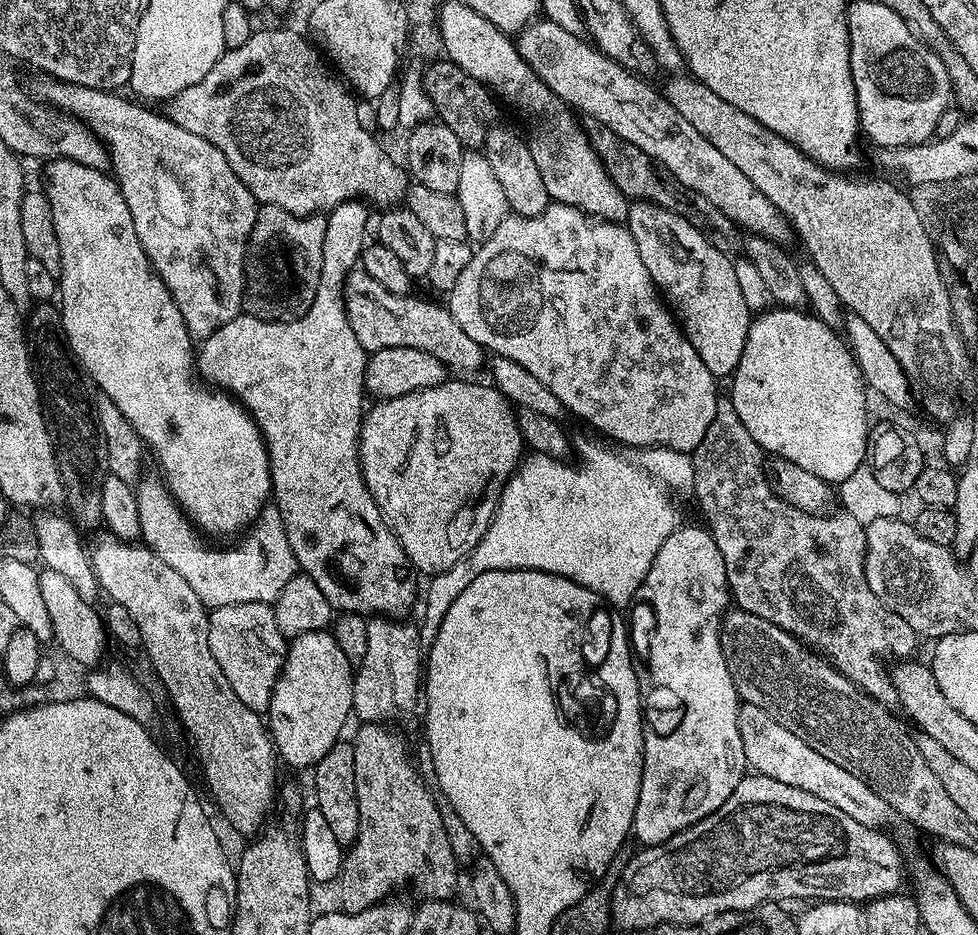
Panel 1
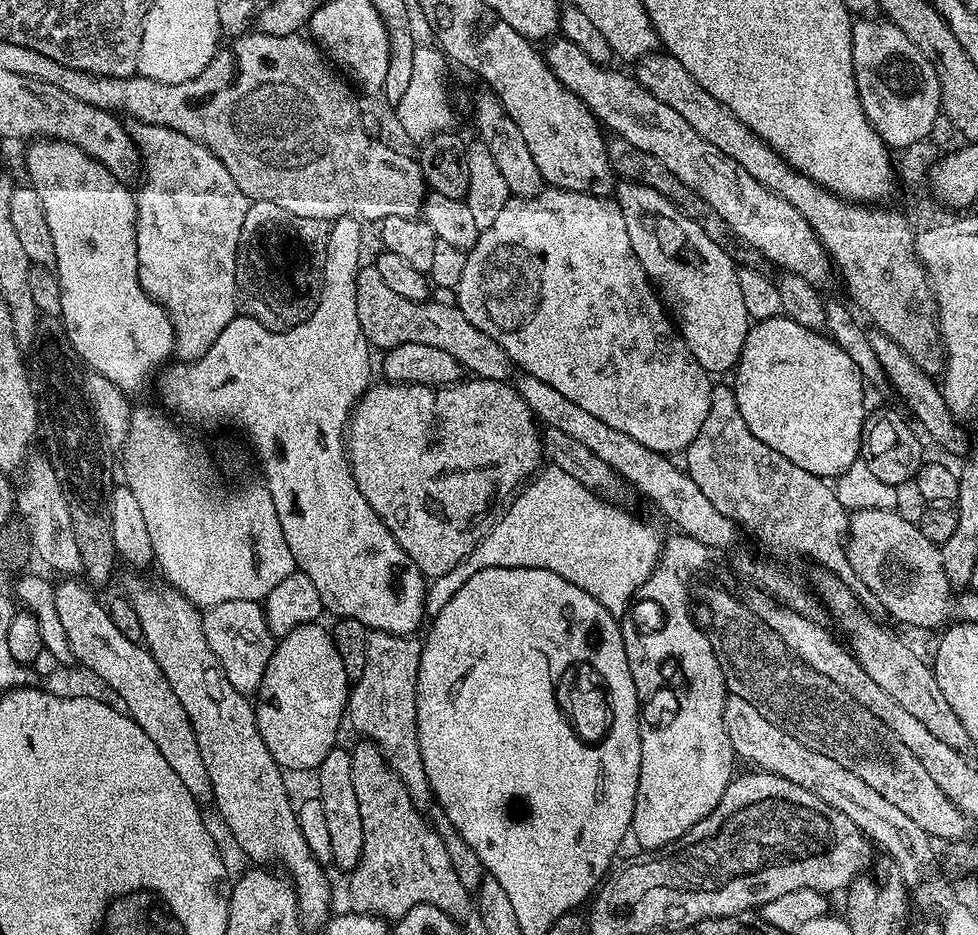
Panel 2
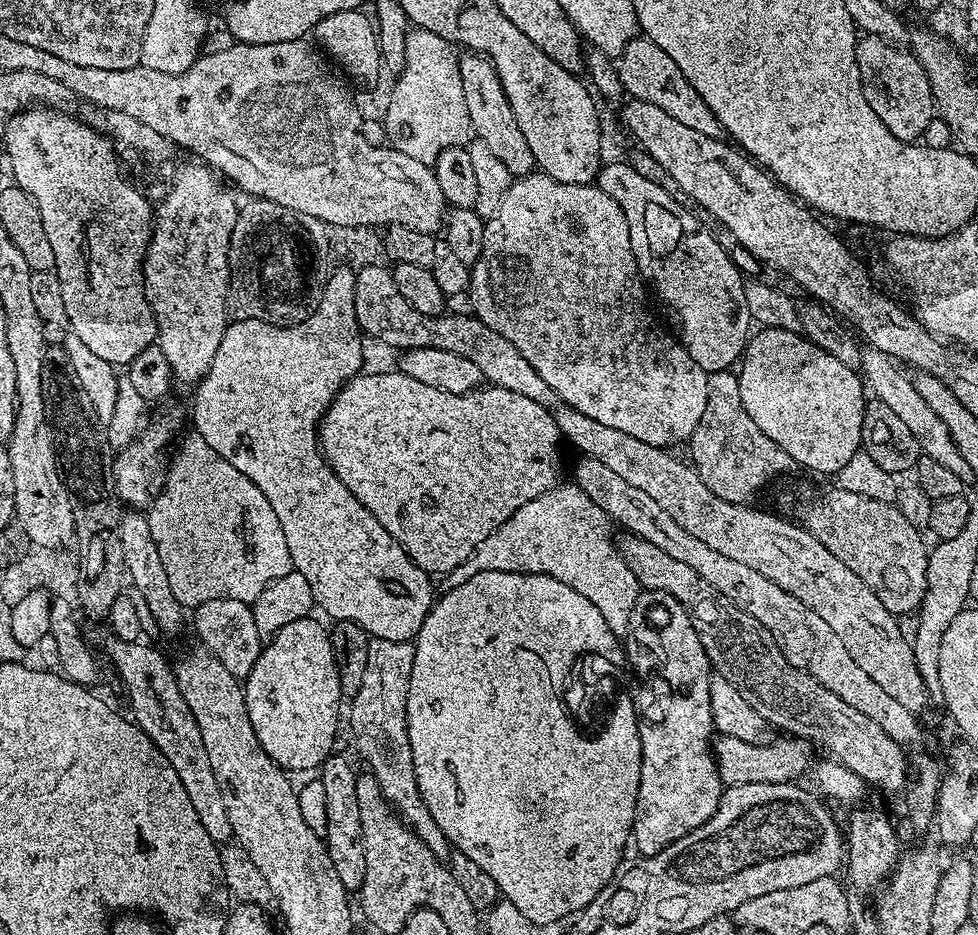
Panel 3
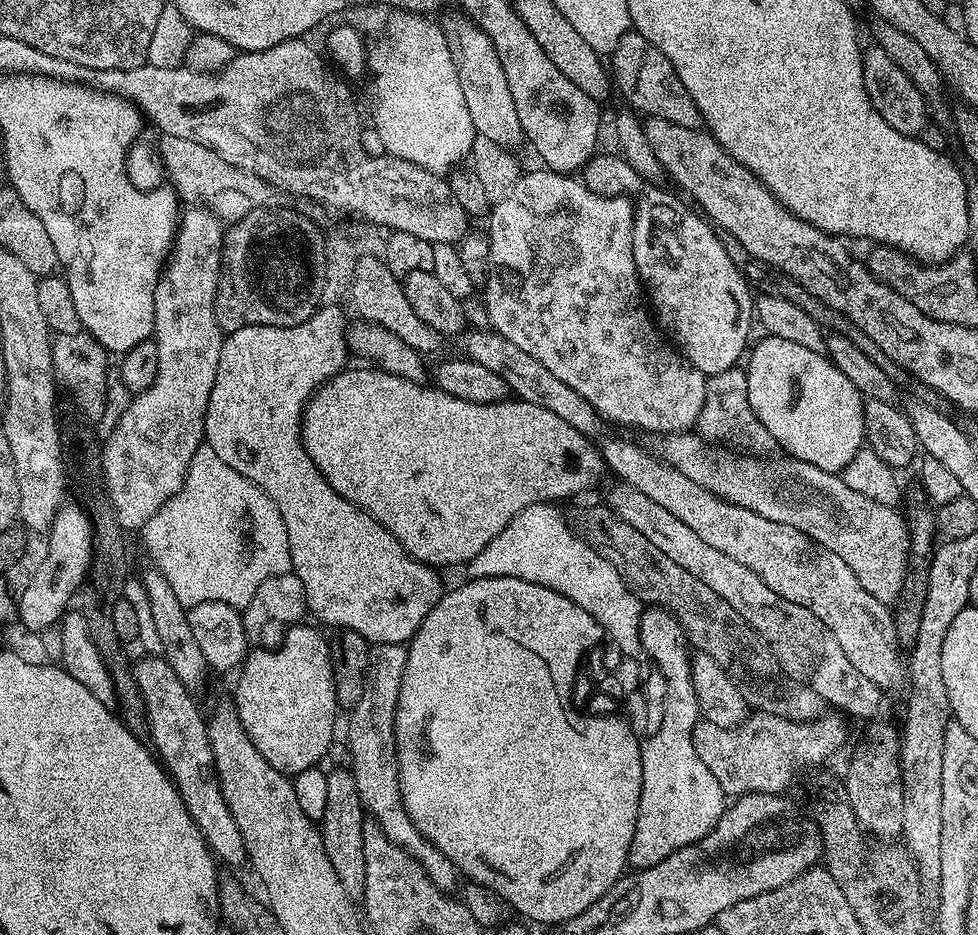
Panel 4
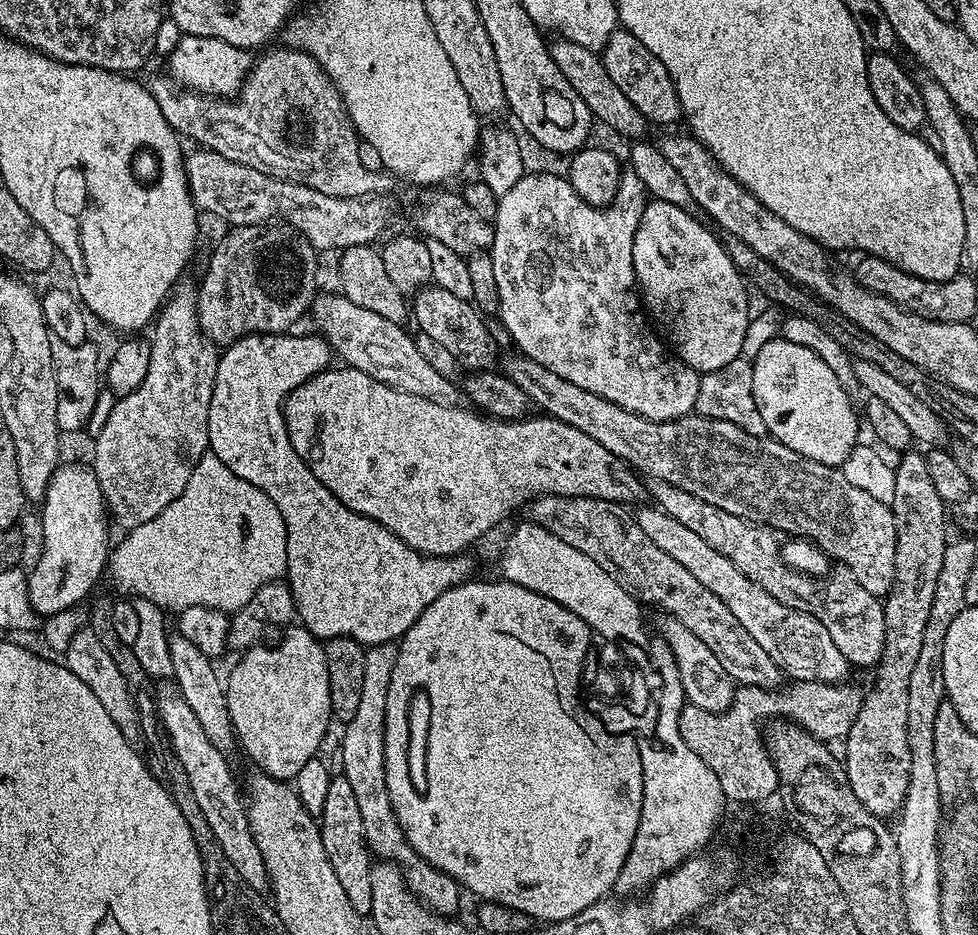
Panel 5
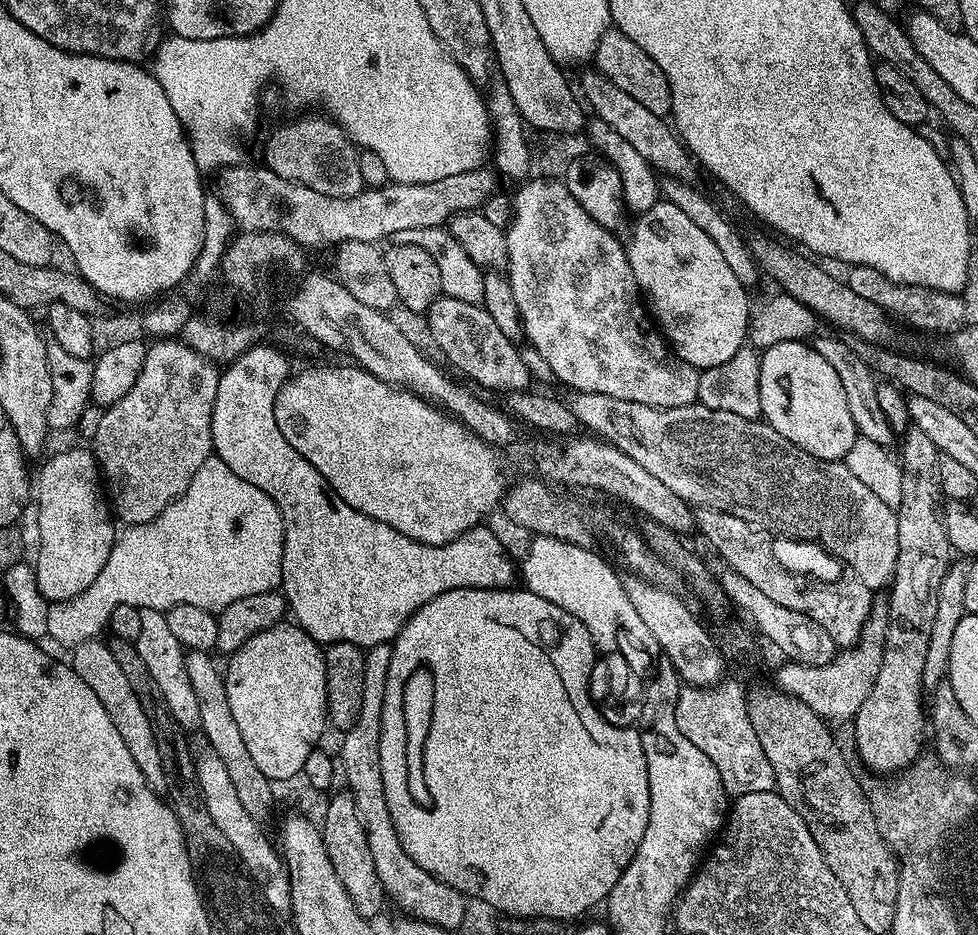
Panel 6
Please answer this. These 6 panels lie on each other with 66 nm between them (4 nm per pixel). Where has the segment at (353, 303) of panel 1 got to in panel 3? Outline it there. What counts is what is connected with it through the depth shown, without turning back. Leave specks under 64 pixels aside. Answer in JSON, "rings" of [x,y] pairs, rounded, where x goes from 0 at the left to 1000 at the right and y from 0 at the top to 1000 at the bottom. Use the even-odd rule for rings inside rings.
{"rings":[[[372,282],[364,291],[364,339],[368,345],[368,354],[373,360],[381,359],[404,374],[419,372],[443,372],[444,374],[461,374],[464,379],[472,379],[472,383],[481,383],[489,396],[493,396],[496,407],[500,412],[526,417],[526,421],[535,421],[562,439],[567,437],[571,425],[557,405],[552,404],[546,391],[534,383],[530,370],[526,366],[517,366],[513,357],[501,353],[486,337],[433,338],[403,306],[400,290],[394,283]]]}

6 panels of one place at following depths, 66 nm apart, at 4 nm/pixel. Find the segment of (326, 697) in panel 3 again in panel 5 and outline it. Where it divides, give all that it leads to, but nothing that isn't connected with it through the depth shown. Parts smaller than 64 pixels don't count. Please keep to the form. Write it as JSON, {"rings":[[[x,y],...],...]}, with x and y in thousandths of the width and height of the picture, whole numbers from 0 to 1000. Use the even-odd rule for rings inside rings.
{"rings":[[[299,670],[291,675],[290,679],[277,691],[267,691],[265,693],[256,693],[248,698],[249,702],[237,714],[237,720],[231,723],[231,739],[233,741],[233,758],[237,775],[241,782],[241,790],[244,799],[249,800],[249,804],[256,812],[262,816],[261,820],[267,826],[272,826],[282,834],[291,836],[302,835],[303,829],[309,819],[325,809],[327,795],[331,791],[331,786],[335,783],[335,773],[340,773],[339,756],[337,755],[337,721],[333,721],[333,699],[331,698],[330,688],[323,679],[315,675],[310,670]]]}

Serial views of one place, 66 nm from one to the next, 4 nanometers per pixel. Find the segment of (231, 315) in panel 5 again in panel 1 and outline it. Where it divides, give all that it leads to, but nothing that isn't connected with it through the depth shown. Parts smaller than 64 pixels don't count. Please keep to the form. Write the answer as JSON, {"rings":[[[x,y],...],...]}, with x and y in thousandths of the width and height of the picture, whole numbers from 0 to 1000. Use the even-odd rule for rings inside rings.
{"rings":[[[266,218],[256,246],[254,266],[249,270],[248,333],[269,342],[298,342],[314,334],[323,322],[323,311],[327,309],[329,255],[333,255],[333,234],[330,230],[302,231],[279,218]]]}

